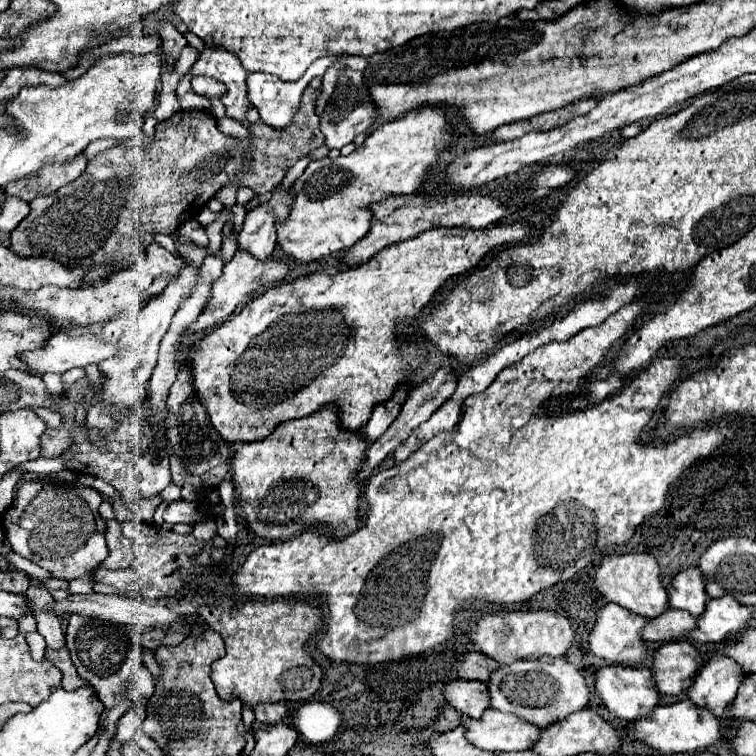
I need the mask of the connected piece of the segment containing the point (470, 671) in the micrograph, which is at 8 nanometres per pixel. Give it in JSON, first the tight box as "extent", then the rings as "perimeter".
{"extent":[459,653,499,681],"perimeter":[[[467,653],[465,661],[459,669],[461,679],[477,679],[477,681],[489,681],[491,673],[499,669],[499,663],[495,659],[489,659],[483,653]]]}

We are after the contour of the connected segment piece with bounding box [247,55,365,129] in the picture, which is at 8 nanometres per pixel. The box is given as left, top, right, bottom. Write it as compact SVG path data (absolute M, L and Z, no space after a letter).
M327 56L323 59L317 59L303 75L303 79L297 79L295 83L285 83L281 79L275 79L275 75L267 75L267 73L255 73L255 75L249 75L247 77L247 95L251 99L251 105L259 111L259 121L263 121L265 125L273 127L273 129L285 129L291 125L291 119L293 115L297 113L299 105L301 105L301 93L303 89L309 85L309 81L315 77L315 75L323 75L327 71L327 67L333 63L333 61L343 61L343 64L352 70L365 70L365 58L360 56L347 56L344 58L338 56Z

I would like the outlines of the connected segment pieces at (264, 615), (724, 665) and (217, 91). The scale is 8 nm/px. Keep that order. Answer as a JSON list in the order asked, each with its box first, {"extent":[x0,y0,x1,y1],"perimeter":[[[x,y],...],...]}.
[{"extent":[201,601,321,709],"perimeter":[[[247,601],[239,609],[221,609],[221,607],[201,607],[201,615],[207,621],[207,625],[221,633],[227,653],[221,657],[221,661],[215,661],[211,665],[211,679],[215,683],[217,695],[223,701],[239,699],[247,709],[253,709],[259,703],[279,703],[279,701],[305,701],[311,699],[311,695],[321,687],[321,667],[311,659],[311,655],[305,651],[307,639],[319,629],[321,625],[321,613],[315,605],[299,603],[299,601]]]},{"extent":[687,655,747,715],"perimeter":[[[711,655],[695,677],[687,697],[703,707],[711,707],[715,715],[723,715],[725,707],[733,703],[737,687],[743,683],[747,673],[735,659],[725,655]]]},{"extent":[191,76,226,98],"perimeter":[[[195,76],[191,79],[191,89],[197,95],[207,96],[209,98],[220,97],[226,92],[226,86],[214,78],[207,76]]]}]

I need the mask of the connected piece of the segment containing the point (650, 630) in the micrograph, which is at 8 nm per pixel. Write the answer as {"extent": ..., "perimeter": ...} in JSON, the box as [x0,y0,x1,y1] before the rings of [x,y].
{"extent":[643,609,695,643],"perimeter":[[[669,609],[659,619],[651,619],[643,627],[643,639],[653,643],[677,641],[677,637],[687,637],[695,629],[695,617],[681,609]]]}

